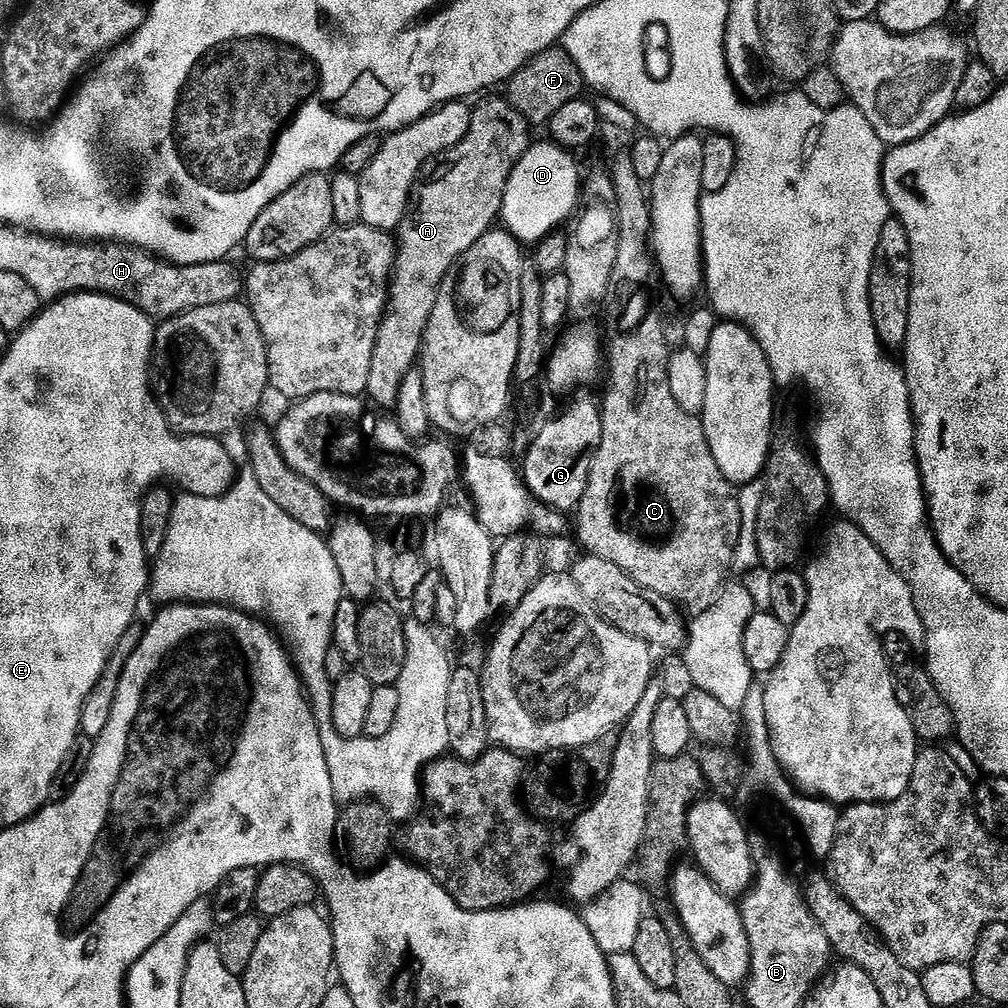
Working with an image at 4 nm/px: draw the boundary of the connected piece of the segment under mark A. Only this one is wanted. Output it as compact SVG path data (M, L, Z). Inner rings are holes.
M507 99L484 100L472 108L470 130L466 130L466 138L458 142L450 150L439 152L422 166L418 178L414 182L412 192L408 195L408 209L399 228L394 232L396 245L396 261L392 263L392 278L388 303L384 305L384 318L380 322L378 338L374 342L374 358L370 358L370 382L366 393L367 399L385 410L395 409L398 402L398 390L402 390L402 378L410 374L422 356L424 336L428 332L428 323L436 300L440 297L440 289L450 273L459 265L460 257L478 242L487 232L493 231L500 220L502 198L506 194L506 182L510 182L510 174L516 163L526 154L530 137L530 125L524 116L514 110Z

